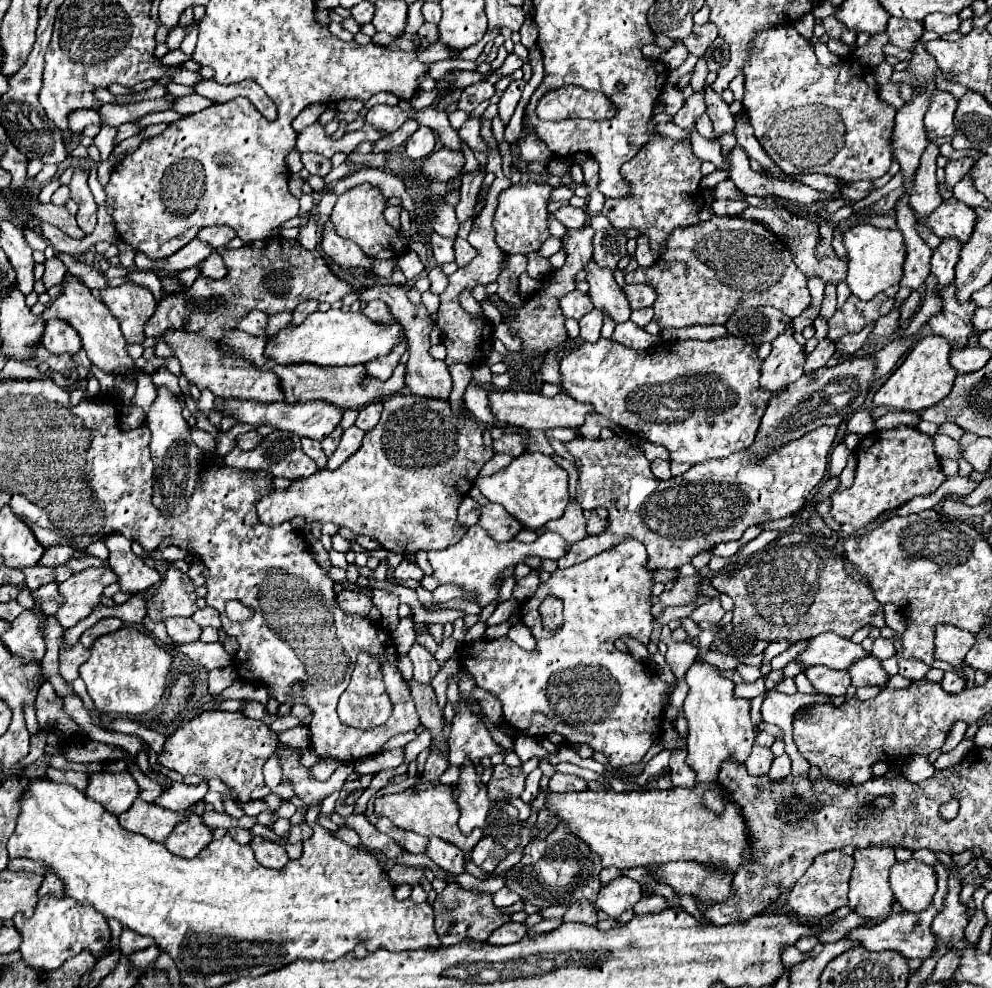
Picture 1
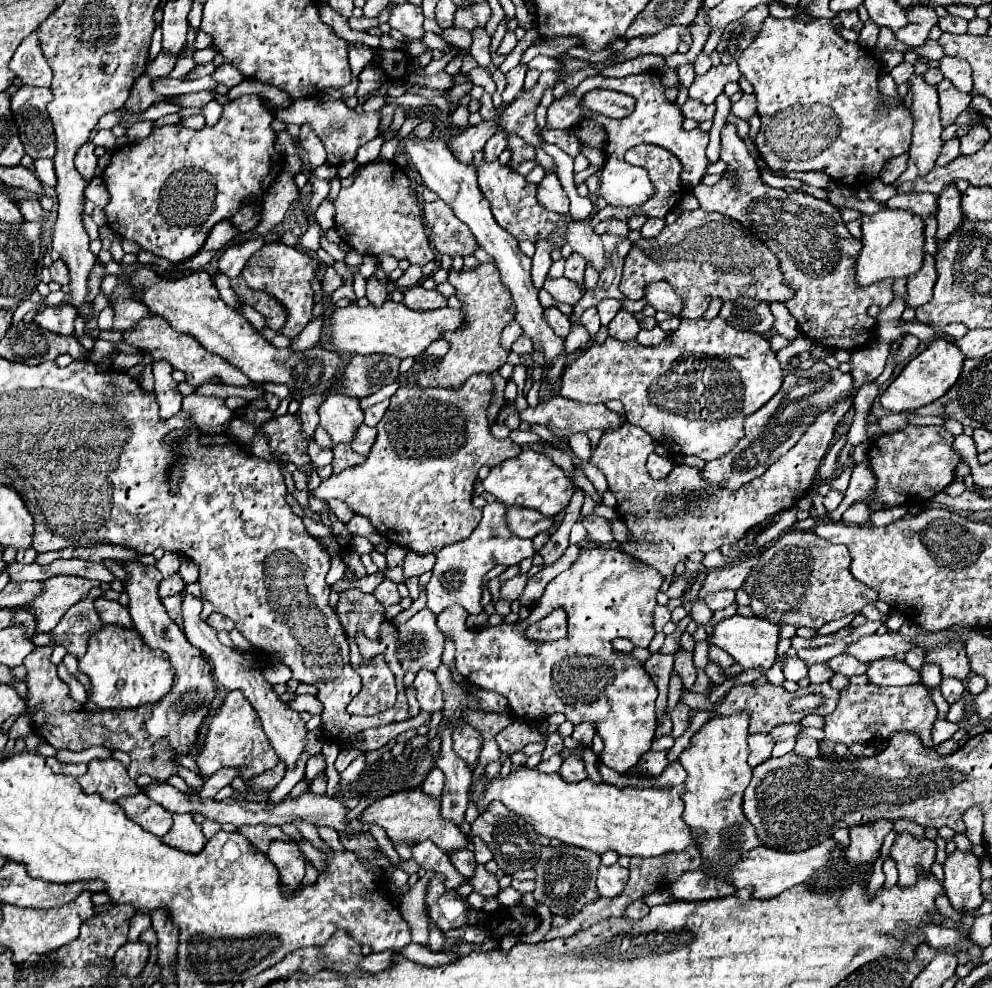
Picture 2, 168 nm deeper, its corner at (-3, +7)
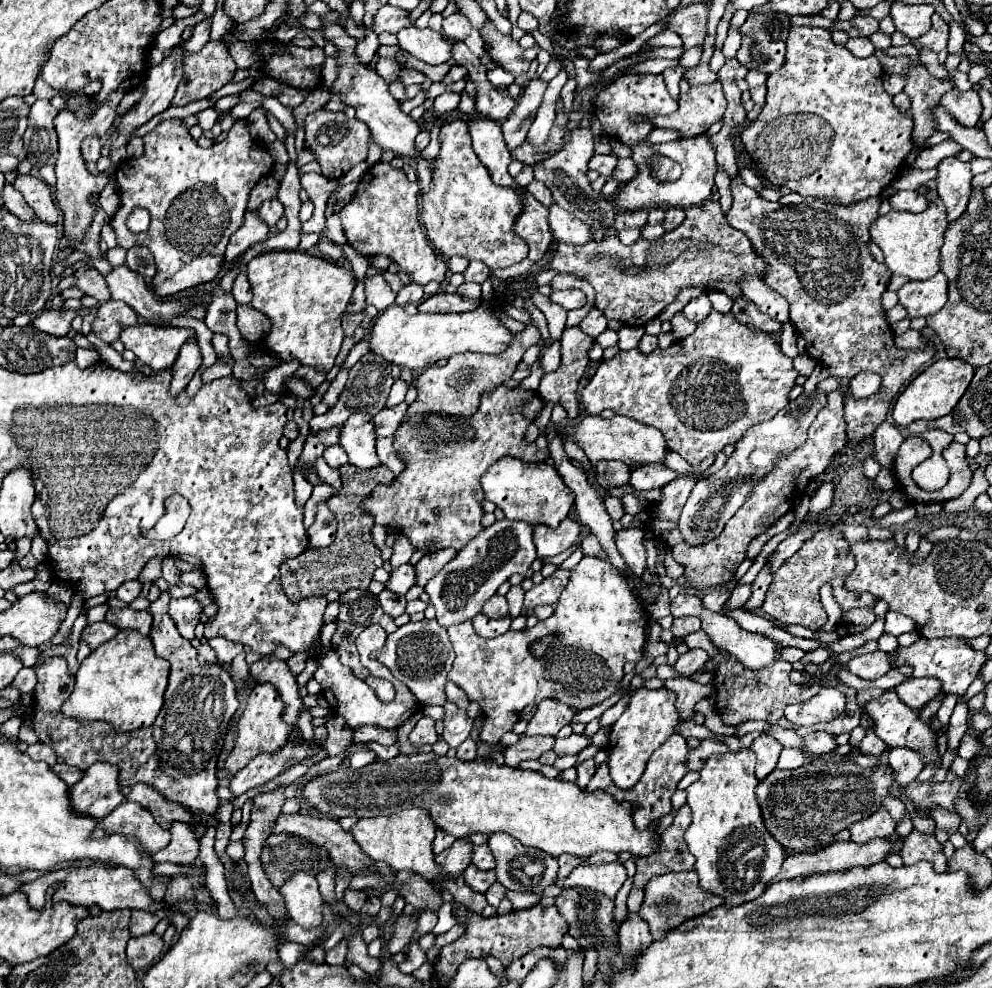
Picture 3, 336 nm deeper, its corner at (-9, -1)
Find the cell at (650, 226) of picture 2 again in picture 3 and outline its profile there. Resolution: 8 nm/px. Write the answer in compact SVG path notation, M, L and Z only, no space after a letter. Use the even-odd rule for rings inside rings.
M673 207L673 209L665 211L665 219L661 225L665 227L665 231L673 231L675 227L679 227L683 223L683 219L685 219L685 211L681 207Z

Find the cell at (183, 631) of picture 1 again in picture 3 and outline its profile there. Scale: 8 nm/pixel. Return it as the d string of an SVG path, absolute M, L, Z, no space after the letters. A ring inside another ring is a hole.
M195 597L171 599L171 603L169 603L169 615L173 617L179 633L189 641L195 637L199 613L201 613L201 605L199 605L199 601L195 601Z

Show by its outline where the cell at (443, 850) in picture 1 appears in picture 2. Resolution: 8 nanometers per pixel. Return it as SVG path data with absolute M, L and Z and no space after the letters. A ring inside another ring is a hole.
M461 849L461 851L455 851L449 855L453 867L465 877L465 879L471 879L473 873L475 873L475 859L473 859L473 853L467 851L467 849Z

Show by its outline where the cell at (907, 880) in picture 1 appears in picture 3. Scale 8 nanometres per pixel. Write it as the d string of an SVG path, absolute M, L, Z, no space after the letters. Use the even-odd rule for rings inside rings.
M911 831L909 837L903 839L899 855L903 857L905 865L913 865L917 861L931 861L937 873L943 873L947 869L943 847L939 845L939 841L933 835Z

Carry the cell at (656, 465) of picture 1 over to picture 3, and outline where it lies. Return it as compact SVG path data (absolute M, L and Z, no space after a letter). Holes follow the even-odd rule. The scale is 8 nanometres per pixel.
M649 463L649 465L637 467L631 473L629 483L639 491L651 491L651 489L661 489L663 485L667 485L669 481L673 481L677 477L679 477L679 473L665 467L663 463Z

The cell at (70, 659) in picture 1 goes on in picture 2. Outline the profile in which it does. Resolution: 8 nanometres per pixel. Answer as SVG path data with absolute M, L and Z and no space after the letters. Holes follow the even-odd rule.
M97 587L93 593L89 593L87 599L73 605L61 619L61 623L49 631L49 633L37 633L33 641L37 645L63 645L69 653L73 653L77 659L85 655L89 637L103 627L95 607L93 599L101 595L101 589Z

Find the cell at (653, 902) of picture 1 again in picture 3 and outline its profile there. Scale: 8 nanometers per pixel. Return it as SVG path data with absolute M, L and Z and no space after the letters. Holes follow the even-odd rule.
M629 913L627 919L621 923L619 927L619 947L623 957L635 955L635 951L639 951L639 947L647 947L647 943L651 943L651 931L647 921L641 919L639 913Z

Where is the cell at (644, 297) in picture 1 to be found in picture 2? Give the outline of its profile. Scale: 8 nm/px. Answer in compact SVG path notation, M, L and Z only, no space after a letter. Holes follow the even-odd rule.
M659 281L659 283L649 285L645 289L645 299L657 311L665 311L665 313L671 313L671 315L677 315L677 317L679 317L681 307L683 307L683 299L665 281Z

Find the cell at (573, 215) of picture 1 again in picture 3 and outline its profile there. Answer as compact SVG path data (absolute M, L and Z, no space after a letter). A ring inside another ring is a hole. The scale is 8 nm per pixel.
M533 181L533 183L531 183L527 189L531 191L531 195L535 195L535 199L537 199L541 205L545 205L545 207L551 207L551 205L555 205L551 191L549 191L549 189L547 189L543 183L539 183L539 181Z

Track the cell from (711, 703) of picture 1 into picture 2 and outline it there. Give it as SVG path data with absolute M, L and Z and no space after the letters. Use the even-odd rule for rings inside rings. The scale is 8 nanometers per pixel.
M749 713L713 717L691 737L693 747L685 749L679 757L687 771L685 793L681 795L685 803L683 821L693 831L697 849L703 857L703 867L721 867L721 875L729 875L729 863L733 863L733 859L745 859L747 851L763 845L755 827L743 813L743 793L753 775L753 769L747 763L747 725Z

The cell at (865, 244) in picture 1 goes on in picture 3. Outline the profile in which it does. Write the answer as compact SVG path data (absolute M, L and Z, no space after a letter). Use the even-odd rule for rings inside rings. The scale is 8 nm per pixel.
M929 203L923 213L903 213L889 211L885 217L879 217L871 225L871 239L881 247L885 255L885 265L893 271L893 275L903 275L909 279L931 279L939 271L939 247L943 245L943 233L947 229L947 211L943 211L943 203Z

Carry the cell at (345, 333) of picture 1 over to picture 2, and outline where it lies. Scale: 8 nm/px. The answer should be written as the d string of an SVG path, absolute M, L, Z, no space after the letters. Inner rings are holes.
M387 301L381 307L357 307L349 305L345 309L335 309L329 317L329 329L331 329L331 345L337 351L349 351L349 353L385 353L395 355L399 359L413 357L417 359L433 341L439 341L443 333L455 331L465 323L463 311L455 311L451 307L433 309L433 311L413 311L405 307L403 303Z

